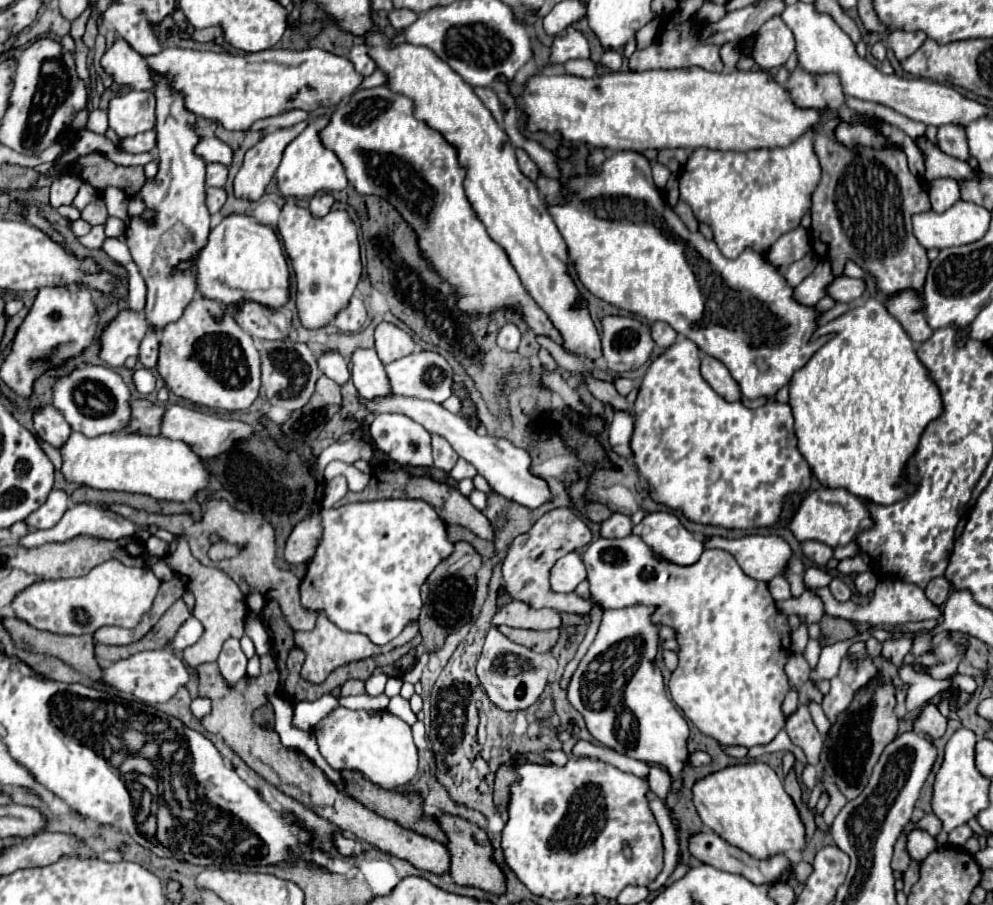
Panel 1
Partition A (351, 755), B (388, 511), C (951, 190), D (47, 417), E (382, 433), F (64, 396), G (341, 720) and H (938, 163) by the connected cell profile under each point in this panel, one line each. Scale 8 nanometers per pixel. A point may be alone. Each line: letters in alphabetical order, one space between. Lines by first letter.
A G
B
C
D
E
F
H

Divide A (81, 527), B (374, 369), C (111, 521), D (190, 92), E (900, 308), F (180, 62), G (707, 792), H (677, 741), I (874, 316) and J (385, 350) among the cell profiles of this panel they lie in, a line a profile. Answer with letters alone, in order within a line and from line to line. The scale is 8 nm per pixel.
A C
B
D F
E
G
H
I
J

